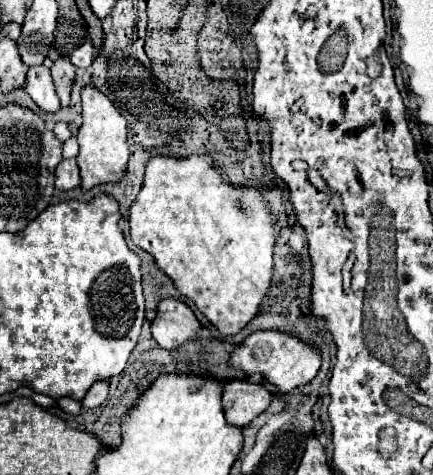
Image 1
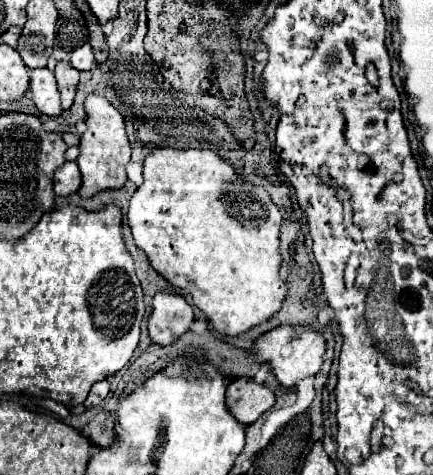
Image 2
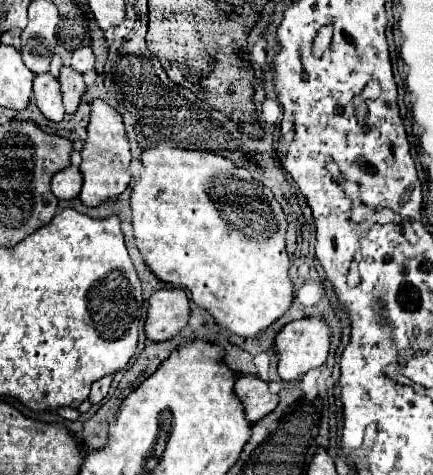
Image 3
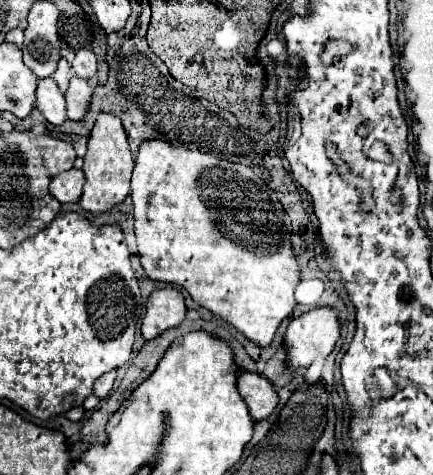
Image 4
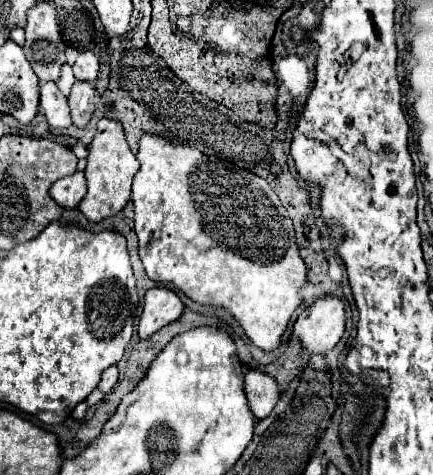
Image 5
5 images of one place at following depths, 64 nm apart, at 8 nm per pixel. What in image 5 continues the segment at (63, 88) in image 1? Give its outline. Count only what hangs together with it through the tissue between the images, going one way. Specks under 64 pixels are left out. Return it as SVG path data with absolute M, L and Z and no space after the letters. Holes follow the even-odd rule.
M76 82L72 86L72 94L68 98L68 104L70 104L70 110L72 110L72 122L78 126L78 128L84 128L94 110L96 110L96 90L90 82Z

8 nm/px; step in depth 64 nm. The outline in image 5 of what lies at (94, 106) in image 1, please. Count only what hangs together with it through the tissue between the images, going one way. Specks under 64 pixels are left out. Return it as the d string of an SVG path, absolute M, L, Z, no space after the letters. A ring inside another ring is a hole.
M102 118L98 122L98 132L88 148L88 166L86 166L86 182L88 182L88 194L80 202L80 212L90 220L90 222L100 222L104 218L110 218L124 210L124 206L130 200L130 186L132 178L138 172L138 160L132 154L132 150L126 144L124 130L116 120Z

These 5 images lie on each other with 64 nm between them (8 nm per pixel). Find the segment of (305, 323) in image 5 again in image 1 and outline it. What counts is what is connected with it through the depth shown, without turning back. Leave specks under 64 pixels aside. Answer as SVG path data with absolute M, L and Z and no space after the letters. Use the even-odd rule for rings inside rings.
M280 330L254 332L230 356L230 362L236 368L240 368L246 374L256 374L256 372L264 374L264 378L270 380L272 384L276 384L280 388L280 392L290 392L294 388L298 388L300 384L310 382L320 368L320 360L322 358L320 358L320 348L318 346L308 344L294 334L280 332Z

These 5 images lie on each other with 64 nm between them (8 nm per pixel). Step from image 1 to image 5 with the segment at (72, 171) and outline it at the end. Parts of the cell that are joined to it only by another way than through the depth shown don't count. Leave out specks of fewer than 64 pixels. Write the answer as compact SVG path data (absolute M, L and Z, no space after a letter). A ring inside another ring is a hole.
M82 172L66 176L58 182L54 182L50 188L50 196L62 208L76 208L80 204L80 200L84 198L84 194L86 194L86 178Z

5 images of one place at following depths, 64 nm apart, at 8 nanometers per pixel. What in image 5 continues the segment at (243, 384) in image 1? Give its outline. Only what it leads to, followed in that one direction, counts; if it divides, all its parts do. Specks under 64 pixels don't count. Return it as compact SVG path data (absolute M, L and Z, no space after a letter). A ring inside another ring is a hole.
M248 370L244 382L246 382L246 398L250 410L258 420L266 418L280 400L282 390L278 382L270 374L260 370Z

